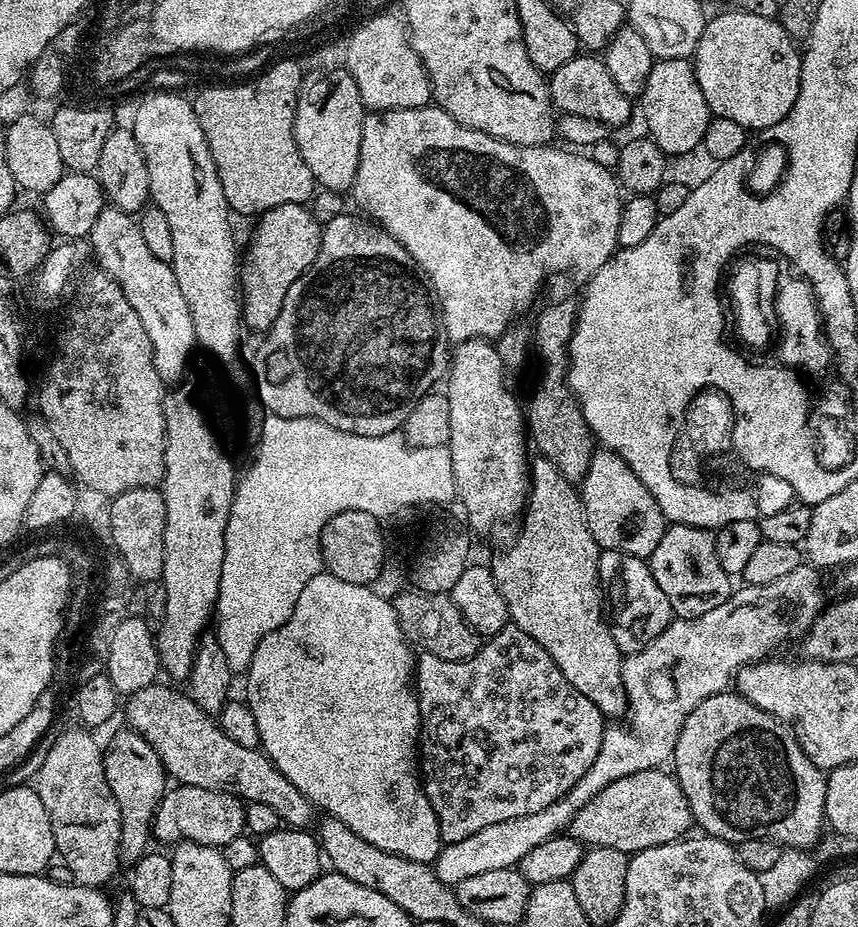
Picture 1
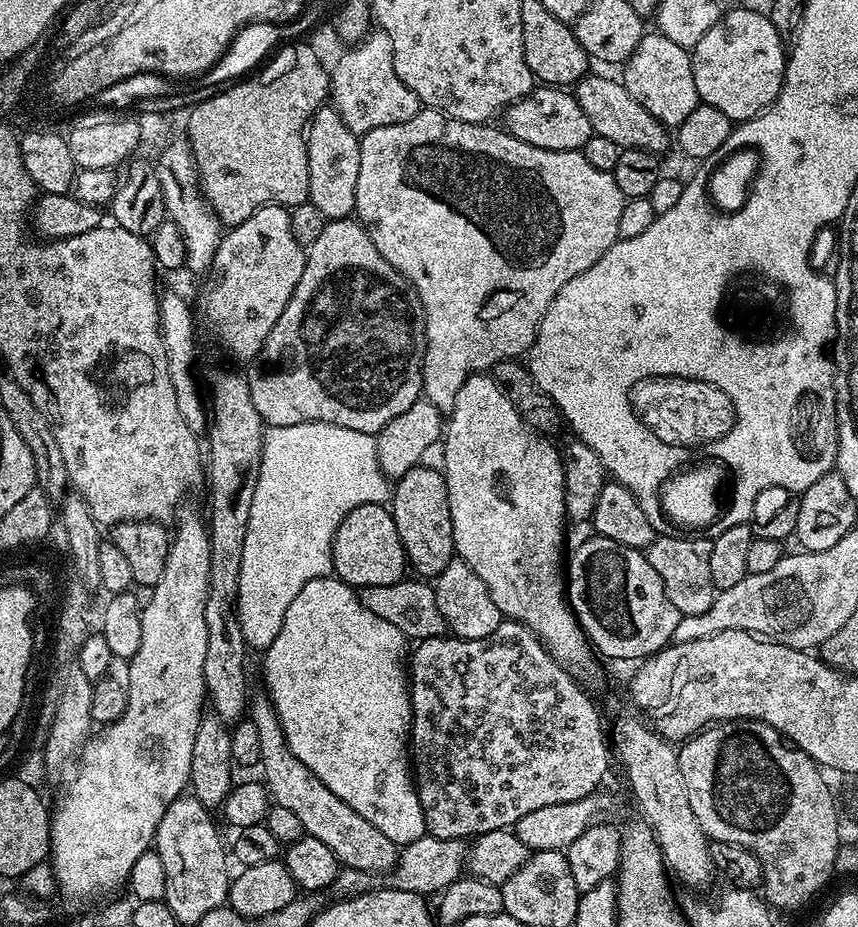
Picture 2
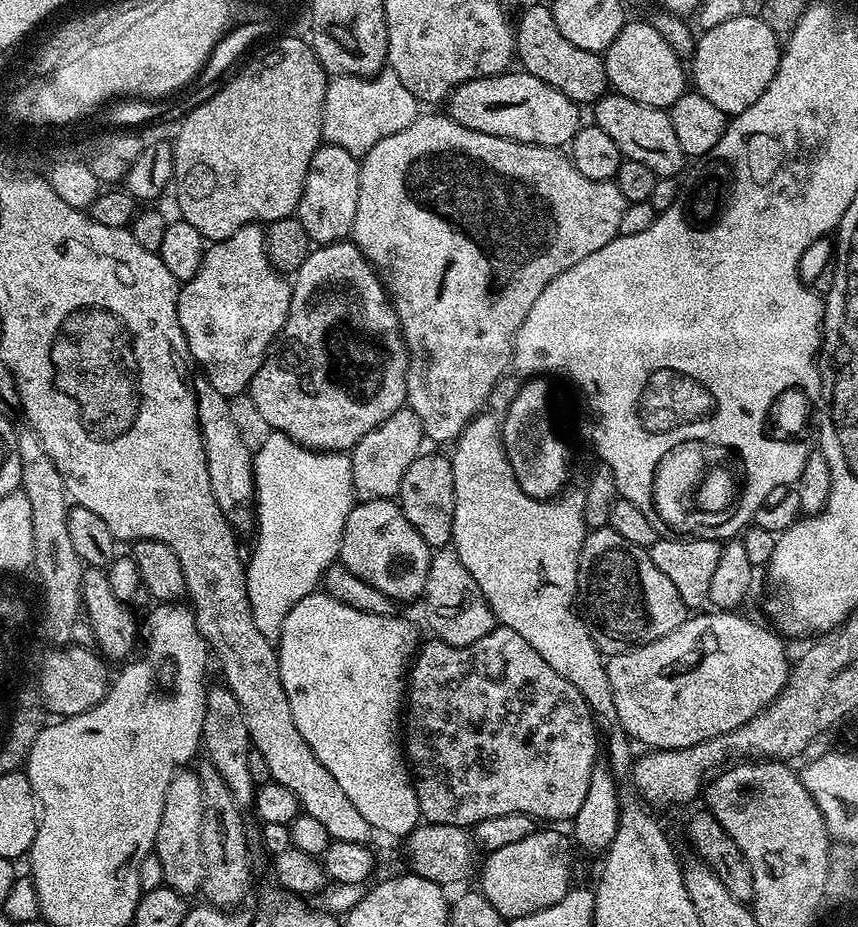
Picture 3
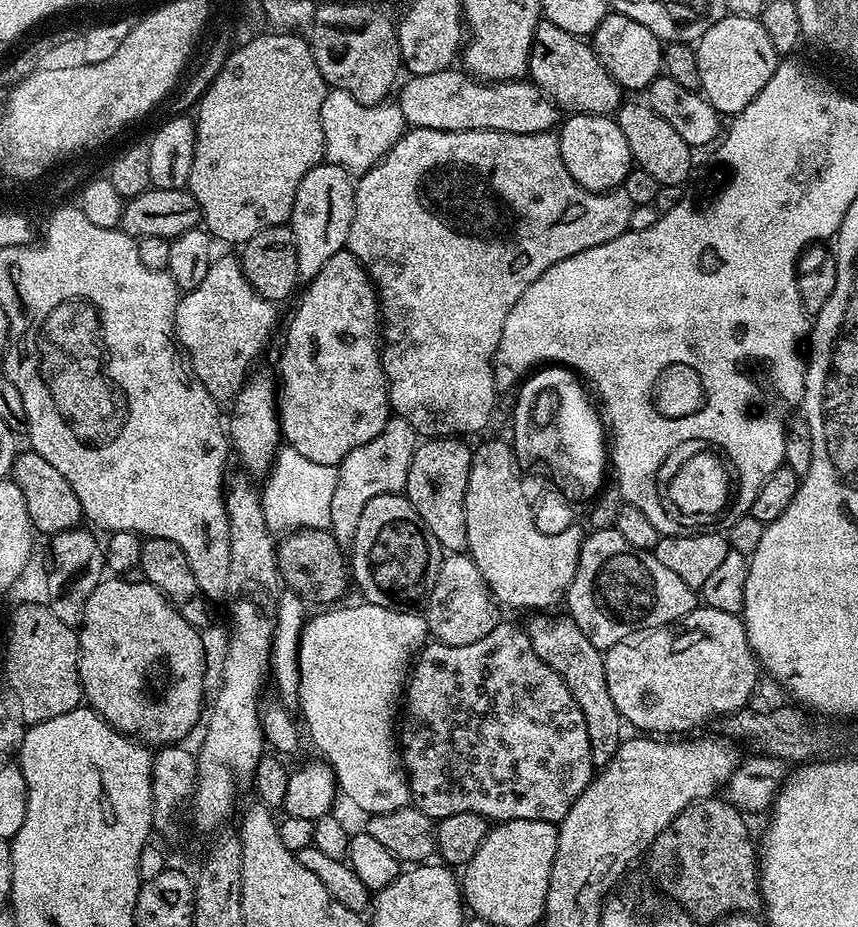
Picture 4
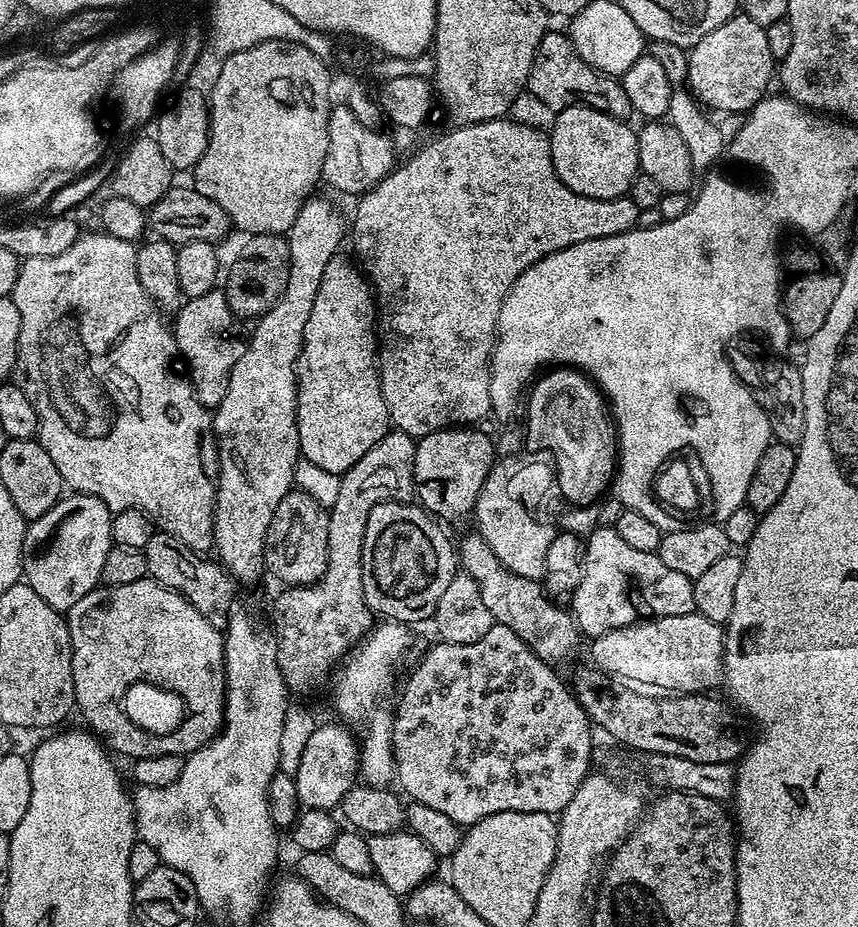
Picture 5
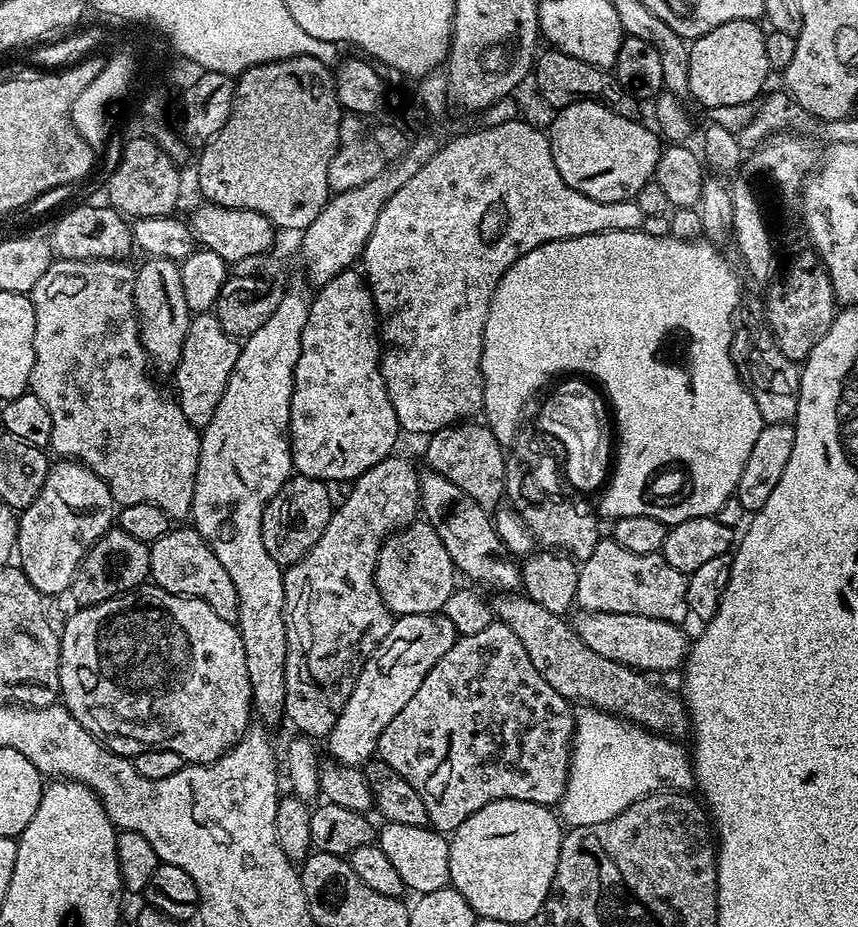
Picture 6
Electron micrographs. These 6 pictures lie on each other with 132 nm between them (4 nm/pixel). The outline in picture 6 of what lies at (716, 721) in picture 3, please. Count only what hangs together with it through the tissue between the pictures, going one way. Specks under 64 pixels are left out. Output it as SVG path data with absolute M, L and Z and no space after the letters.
M584 612L574 620L574 627L582 642L586 642L586 646L590 646L594 654L602 654L602 658L610 658L645 674L668 672L671 668L679 669L690 647L690 636L683 632L685 629L681 625L638 614Z

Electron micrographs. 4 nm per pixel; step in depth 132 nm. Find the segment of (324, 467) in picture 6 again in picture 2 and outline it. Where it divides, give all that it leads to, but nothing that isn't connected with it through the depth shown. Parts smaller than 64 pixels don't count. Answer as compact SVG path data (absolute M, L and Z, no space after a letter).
M355 218L327 221L322 234L318 234L318 238L314 238L314 242L307 245L302 278L298 281L298 286L294 286L294 294L290 302L286 302L286 310L282 310L282 318L274 322L274 330L270 330L262 350L255 360L251 361L249 368L252 369L247 369L246 375L254 410L258 410L265 425L274 428L299 424L333 424L350 430L375 434L384 429L394 418L398 418L402 410L410 410L415 400L421 399L424 391L422 378L424 347L427 341L428 336L424 332L424 307L420 305L418 294L412 289L408 279L398 270L394 270L394 266L390 266L390 262L386 262L382 254L378 254L378 246L374 246L364 225Z

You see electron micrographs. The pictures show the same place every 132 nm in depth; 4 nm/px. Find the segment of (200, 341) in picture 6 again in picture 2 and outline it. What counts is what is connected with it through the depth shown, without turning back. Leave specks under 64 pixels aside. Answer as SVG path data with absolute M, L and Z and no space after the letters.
M262 206L258 210L254 210L254 214L250 214L250 218L246 218L246 222L231 225L231 227L221 235L220 245L214 254L212 265L209 266L206 275L203 277L203 280L205 280L204 285L200 288L200 308L198 304L199 315L202 317L202 320L202 315L204 315L204 320L212 327L212 332L216 335L217 342L236 360L245 360L245 362L255 360L257 354L262 350L262 346L266 342L270 330L274 330L274 322L278 322L278 318L282 318L282 310L286 310L286 302L290 302L290 298L294 294L294 286L298 286L298 281L302 278L306 248L305 245L299 244L294 238L294 234L290 230L290 218L288 214L289 209L283 208L282 206Z

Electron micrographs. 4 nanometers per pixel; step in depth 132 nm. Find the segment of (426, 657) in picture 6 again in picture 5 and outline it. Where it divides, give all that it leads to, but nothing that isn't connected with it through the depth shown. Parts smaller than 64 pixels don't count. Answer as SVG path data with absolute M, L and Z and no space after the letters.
M321 723L316 727L314 734L310 734L306 741L306 750L302 750L295 778L298 786L296 796L304 808L339 809L348 791L357 783L360 770L360 746L357 737L352 737L343 723L335 723Z

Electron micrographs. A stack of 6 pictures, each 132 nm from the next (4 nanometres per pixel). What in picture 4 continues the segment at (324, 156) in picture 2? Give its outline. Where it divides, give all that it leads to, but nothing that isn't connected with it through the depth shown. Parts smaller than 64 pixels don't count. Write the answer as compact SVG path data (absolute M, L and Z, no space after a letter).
M321 162L308 171L302 182L298 182L290 227L294 246L298 250L298 274L301 281L313 280L318 270L322 270L322 266L334 258L334 254L345 251L355 209L356 186L353 177L342 166Z

